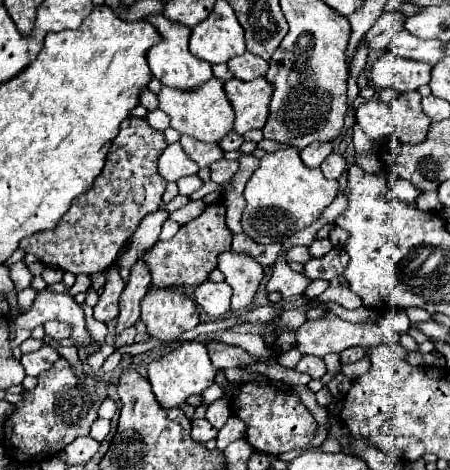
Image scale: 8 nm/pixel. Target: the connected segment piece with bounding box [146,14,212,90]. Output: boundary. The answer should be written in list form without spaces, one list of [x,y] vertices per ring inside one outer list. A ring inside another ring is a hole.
[[[162,14],[158,16],[148,16],[148,22],[152,22],[156,26],[156,30],[162,36],[162,42],[156,44],[150,52],[148,52],[148,64],[150,70],[154,74],[154,78],[158,78],[164,86],[176,88],[176,90],[196,90],[200,86],[204,86],[210,78],[212,78],[212,64],[196,58],[190,50],[188,50],[188,40],[190,40],[190,28],[168,22]]]

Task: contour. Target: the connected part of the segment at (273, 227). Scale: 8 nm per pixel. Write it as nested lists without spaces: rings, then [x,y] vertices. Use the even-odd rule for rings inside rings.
[[[288,146],[264,154],[244,188],[246,210],[242,214],[244,234],[256,242],[286,242],[298,230],[316,222],[338,194],[338,180],[324,178],[320,168],[308,168],[300,160],[298,148]]]

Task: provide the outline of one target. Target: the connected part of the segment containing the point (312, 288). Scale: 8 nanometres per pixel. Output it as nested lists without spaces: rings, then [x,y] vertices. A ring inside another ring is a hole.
[[[318,279],[313,280],[305,291],[308,300],[315,300],[329,287],[329,281]]]

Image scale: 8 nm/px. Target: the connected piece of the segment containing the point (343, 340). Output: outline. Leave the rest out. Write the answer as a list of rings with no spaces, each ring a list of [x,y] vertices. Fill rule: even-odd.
[[[326,312],[326,316],[306,320],[296,330],[296,348],[302,354],[324,358],[326,354],[340,354],[352,346],[378,346],[382,338],[384,336],[378,324],[352,324],[338,318],[334,312]]]

